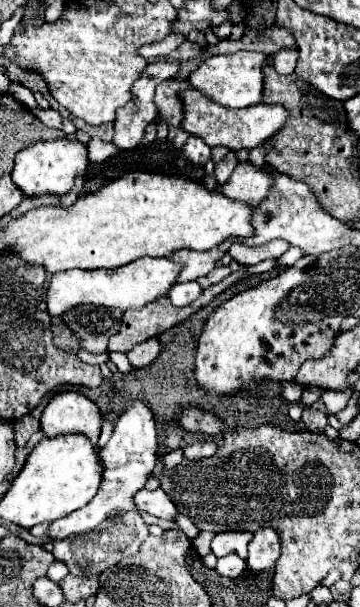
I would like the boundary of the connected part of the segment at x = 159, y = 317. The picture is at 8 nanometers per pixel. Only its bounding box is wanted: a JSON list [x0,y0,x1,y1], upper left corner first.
[108,266,246,352]

